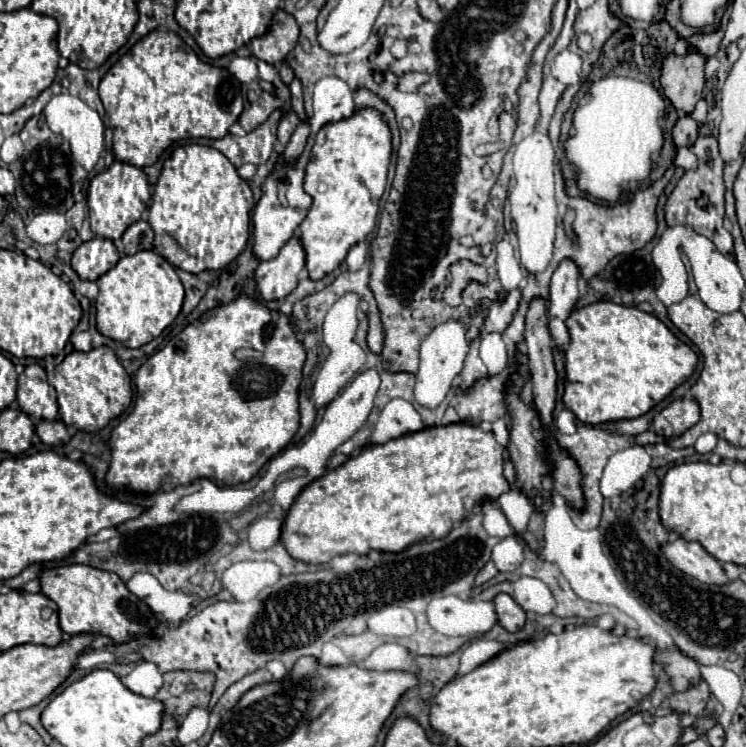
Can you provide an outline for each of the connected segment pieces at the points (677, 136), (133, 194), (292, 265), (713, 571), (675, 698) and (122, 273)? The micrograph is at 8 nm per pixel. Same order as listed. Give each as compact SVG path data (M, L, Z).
M681 114L675 128L673 128L673 144L675 148L683 148L683 146L693 146L699 134L699 126L695 124L695 120L687 114Z
M115 160L105 172L99 172L89 184L87 206L89 206L91 230L95 232L95 236L117 242L117 240L121 240L127 226L141 220L149 202L151 202L151 190L149 190L147 174L137 166Z
M293 236L277 254L277 258L261 262L255 270L255 284L265 302L281 300L297 288L299 272L305 268L305 250Z
M677 538L675 542L661 544L661 554L673 562L673 566L705 584L729 582L721 570L721 562L715 560L699 542L687 542Z
M701 680L697 686L691 686L685 692L675 692L669 696L671 710L691 714L691 716L701 716L705 710L705 704L709 700L709 686L705 680Z
M153 250L121 256L121 260L109 272L105 272L97 284L97 330L129 348L139 348L157 338L181 312L183 284L175 274L175 268Z

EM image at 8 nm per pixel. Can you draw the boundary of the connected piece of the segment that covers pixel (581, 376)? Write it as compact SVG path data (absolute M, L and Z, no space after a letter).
M595 302L567 318L571 342L565 348L567 386L563 402L591 426L631 420L647 414L683 384L697 366L697 354L679 340L657 316L635 306Z

